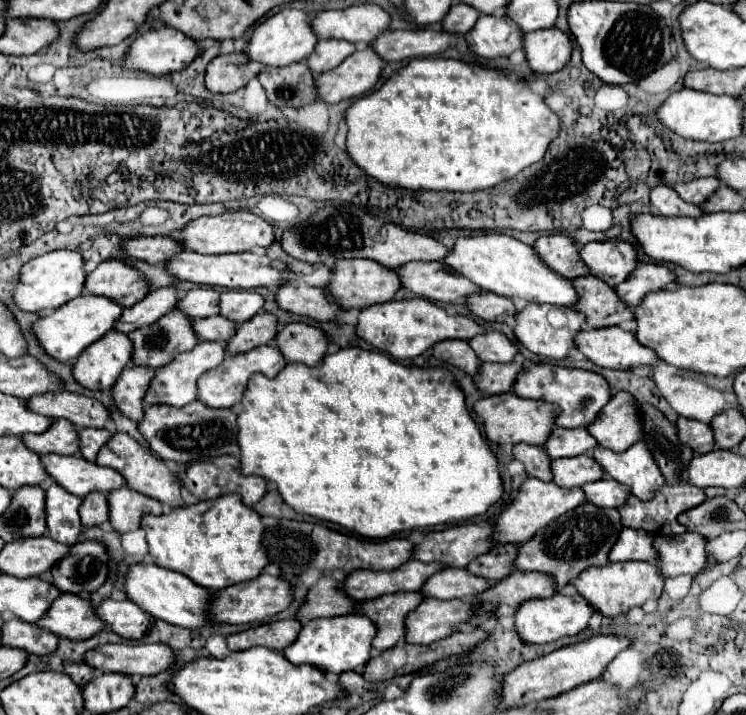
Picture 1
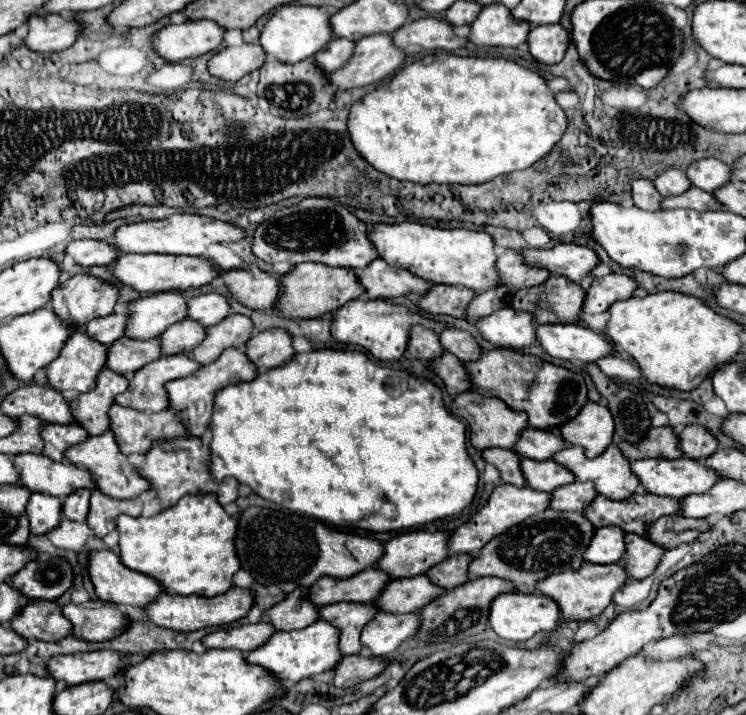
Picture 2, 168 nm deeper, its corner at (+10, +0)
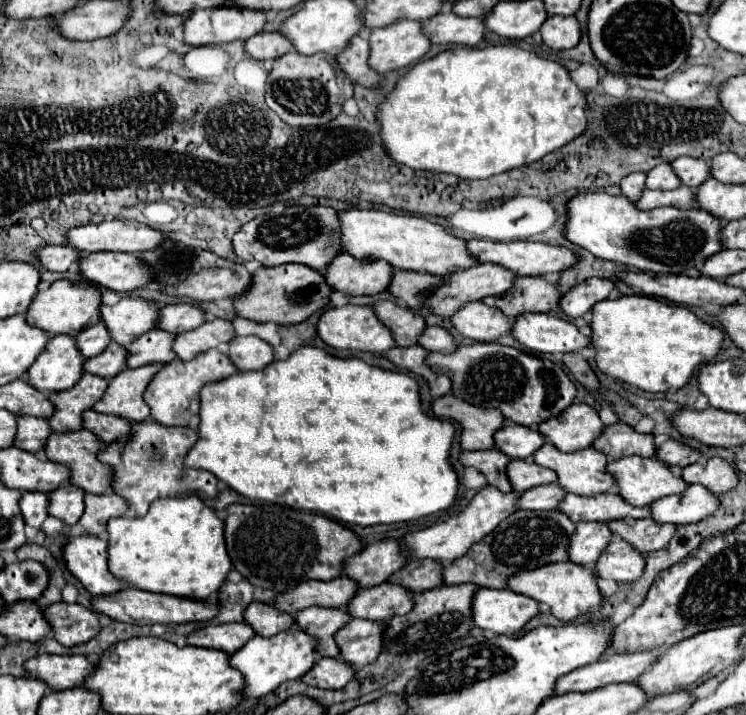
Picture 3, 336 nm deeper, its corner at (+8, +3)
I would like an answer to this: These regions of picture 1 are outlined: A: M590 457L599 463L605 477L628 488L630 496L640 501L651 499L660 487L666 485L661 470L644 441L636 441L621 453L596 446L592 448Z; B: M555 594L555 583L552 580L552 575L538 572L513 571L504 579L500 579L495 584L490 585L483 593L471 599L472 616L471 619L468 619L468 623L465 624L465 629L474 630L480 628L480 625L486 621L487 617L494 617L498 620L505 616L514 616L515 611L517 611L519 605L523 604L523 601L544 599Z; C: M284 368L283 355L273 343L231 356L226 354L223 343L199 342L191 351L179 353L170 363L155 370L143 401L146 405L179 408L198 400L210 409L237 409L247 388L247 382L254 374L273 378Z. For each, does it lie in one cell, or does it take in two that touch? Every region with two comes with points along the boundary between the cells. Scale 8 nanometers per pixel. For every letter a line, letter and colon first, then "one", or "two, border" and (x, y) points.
A: one
B: one
C: two, border (226, 354), (216, 366), (205, 371), (196, 380), (196, 399)

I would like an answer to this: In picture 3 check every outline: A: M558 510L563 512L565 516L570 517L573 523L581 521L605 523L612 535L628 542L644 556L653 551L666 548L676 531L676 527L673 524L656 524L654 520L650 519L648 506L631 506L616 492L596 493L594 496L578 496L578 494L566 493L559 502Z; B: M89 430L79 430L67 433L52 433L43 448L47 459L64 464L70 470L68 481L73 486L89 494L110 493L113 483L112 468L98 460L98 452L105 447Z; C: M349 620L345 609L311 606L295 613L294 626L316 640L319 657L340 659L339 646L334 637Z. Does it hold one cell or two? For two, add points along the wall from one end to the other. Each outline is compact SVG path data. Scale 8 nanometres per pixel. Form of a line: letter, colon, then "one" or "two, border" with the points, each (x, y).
A: two, border (649, 517), (633, 518), (626, 516), (604, 522)
B: one
C: one

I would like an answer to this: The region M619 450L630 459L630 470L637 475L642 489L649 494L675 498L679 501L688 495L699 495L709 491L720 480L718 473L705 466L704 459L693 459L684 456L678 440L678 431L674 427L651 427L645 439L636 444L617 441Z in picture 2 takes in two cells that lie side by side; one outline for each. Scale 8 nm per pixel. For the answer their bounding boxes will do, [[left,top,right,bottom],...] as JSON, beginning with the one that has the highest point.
[[617,427,683,460],[630,456,720,501]]

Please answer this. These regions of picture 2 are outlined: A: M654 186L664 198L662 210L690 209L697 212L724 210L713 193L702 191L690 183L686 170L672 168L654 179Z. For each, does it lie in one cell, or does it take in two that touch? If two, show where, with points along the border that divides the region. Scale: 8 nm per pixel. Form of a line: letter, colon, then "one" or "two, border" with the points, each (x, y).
A: two, border (691, 186), (680, 194), (664, 198)

